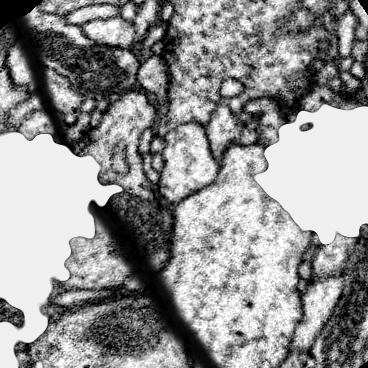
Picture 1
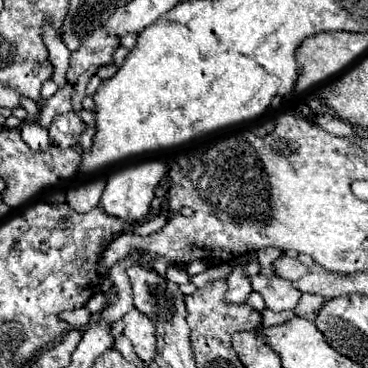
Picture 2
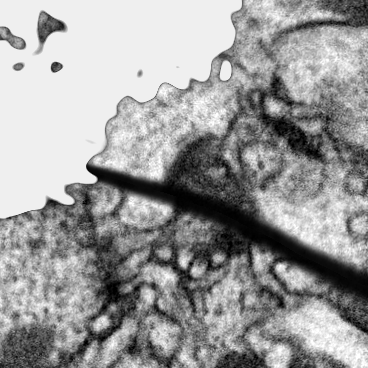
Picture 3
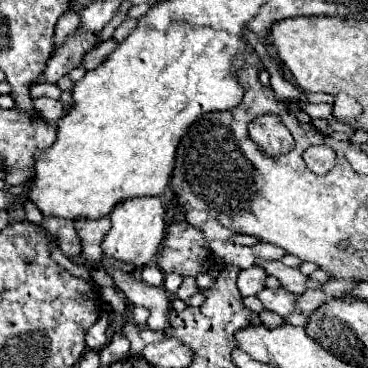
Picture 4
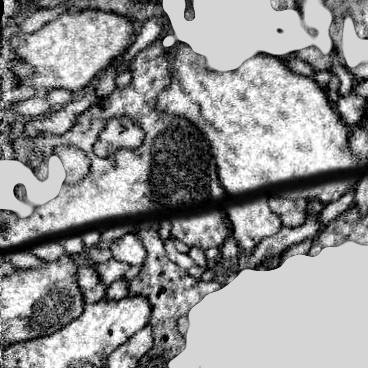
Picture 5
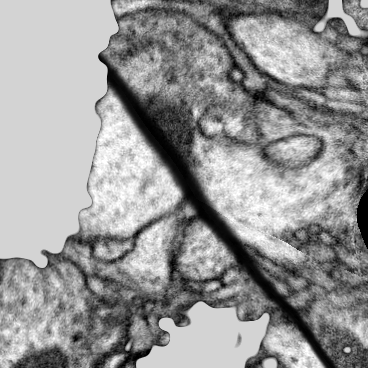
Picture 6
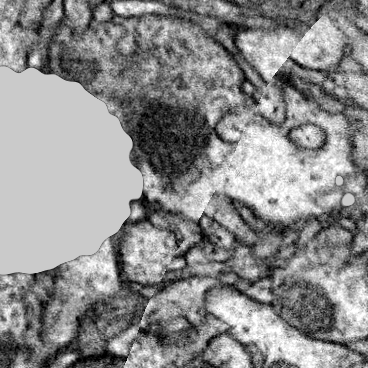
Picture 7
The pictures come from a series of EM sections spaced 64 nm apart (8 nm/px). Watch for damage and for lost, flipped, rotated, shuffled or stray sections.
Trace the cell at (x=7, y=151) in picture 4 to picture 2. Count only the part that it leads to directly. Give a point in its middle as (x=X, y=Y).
(x=26, y=171)

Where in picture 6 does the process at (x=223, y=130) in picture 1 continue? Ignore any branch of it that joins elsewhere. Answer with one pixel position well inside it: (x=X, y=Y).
(x=110, y=249)

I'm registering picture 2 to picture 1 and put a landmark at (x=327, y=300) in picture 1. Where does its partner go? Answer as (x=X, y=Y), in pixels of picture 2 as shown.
(x=115, y=21)

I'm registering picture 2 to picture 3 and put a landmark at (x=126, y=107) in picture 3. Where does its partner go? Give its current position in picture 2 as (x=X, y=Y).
(x=142, y=111)

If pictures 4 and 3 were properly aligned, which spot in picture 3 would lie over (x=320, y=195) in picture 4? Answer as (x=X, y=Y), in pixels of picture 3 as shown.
(x=309, y=219)

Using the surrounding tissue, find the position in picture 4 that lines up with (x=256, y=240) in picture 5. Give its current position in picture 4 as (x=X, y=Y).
(x=124, y=268)

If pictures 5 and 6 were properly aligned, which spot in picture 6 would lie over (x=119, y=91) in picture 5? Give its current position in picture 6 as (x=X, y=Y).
(x=235, y=86)

